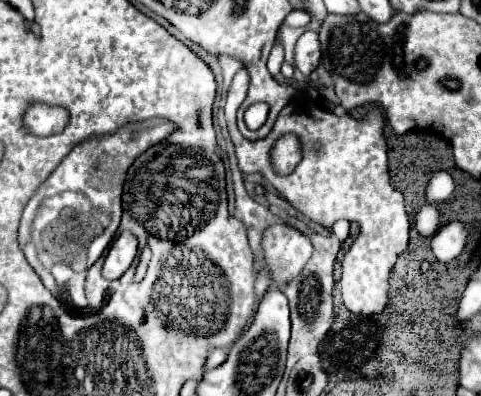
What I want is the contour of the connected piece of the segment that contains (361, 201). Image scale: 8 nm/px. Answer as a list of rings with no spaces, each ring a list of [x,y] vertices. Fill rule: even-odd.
[[[239,70],[233,78],[233,84],[229,88],[227,94],[227,104],[225,104],[225,118],[227,118],[227,128],[231,134],[231,142],[235,146],[235,154],[239,160],[239,168],[243,172],[261,172],[267,182],[271,182],[277,192],[287,198],[287,202],[291,202],[301,214],[305,214],[307,218],[311,218],[313,222],[321,224],[324,227],[332,227],[335,220],[345,218],[345,220],[355,220],[361,226],[361,234],[355,238],[355,242],[351,244],[349,252],[343,258],[343,276],[341,276],[341,294],[343,294],[343,304],[347,310],[351,310],[353,314],[375,314],[381,312],[387,304],[387,288],[389,288],[389,274],[391,268],[397,262],[397,256],[407,248],[409,242],[409,216],[405,212],[405,204],[403,204],[403,194],[397,192],[391,184],[389,184],[389,170],[387,170],[387,144],[385,144],[385,134],[383,134],[383,114],[381,110],[373,108],[369,110],[369,114],[363,120],[355,120],[351,116],[337,116],[333,112],[327,112],[321,108],[320,103],[313,101],[307,103],[300,97],[294,97],[292,102],[286,105],[271,134],[263,140],[247,140],[241,136],[241,132],[237,130],[237,122],[235,122],[235,112],[241,106],[247,96],[249,87],[249,74],[247,70]],[[285,134],[295,134],[301,142],[301,162],[297,164],[297,168],[285,178],[281,174],[277,174],[273,170],[271,164],[271,150],[275,146],[275,142],[285,136]]]

